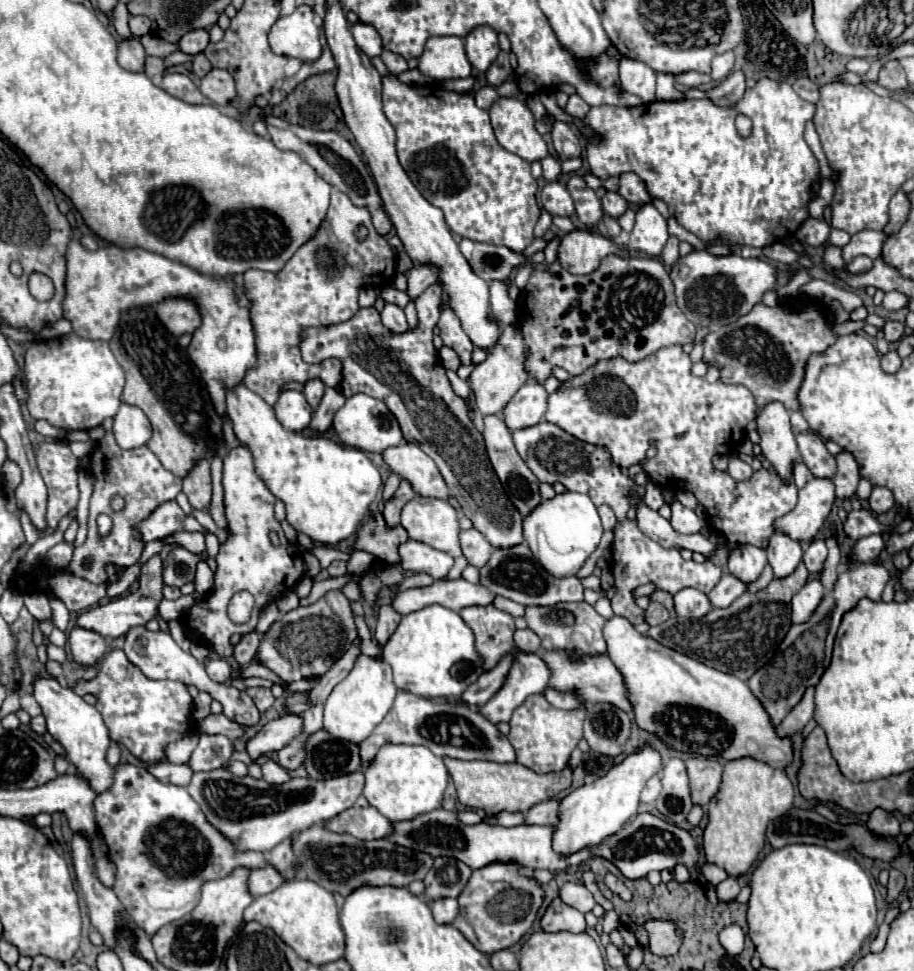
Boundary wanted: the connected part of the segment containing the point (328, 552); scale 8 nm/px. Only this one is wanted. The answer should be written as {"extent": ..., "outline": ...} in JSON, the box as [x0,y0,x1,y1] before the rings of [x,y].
{"extent":[311,546,349,568],"outline":[[[313,546],[311,548],[311,554],[315,554],[317,556],[317,560],[321,562],[321,566],[323,568],[327,568],[333,560],[349,560],[349,554],[343,554],[343,552],[339,552],[339,550],[333,550],[333,548],[329,548],[329,546]]]}

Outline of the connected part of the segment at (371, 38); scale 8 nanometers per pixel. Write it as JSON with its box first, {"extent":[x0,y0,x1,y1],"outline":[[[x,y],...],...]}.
{"extent":[351,22,383,56],"outline":[[[355,22],[355,24],[351,26],[351,34],[353,34],[357,46],[359,46],[367,56],[379,56],[379,52],[383,50],[383,46],[381,46],[381,36],[379,36],[379,32],[377,32],[371,24]]]}

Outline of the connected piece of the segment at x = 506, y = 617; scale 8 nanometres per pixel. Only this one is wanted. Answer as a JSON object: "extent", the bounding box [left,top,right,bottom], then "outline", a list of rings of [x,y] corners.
{"extent":[459,606,513,670],"outline":[[[469,606],[459,614],[475,634],[475,646],[483,656],[485,670],[493,668],[513,648],[513,616],[495,606]]]}

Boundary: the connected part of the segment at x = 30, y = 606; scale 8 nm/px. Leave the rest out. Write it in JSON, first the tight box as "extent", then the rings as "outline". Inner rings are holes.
{"extent":[25,592,51,620],"outline":[[[25,592],[25,606],[37,620],[51,620],[49,598],[43,592]]]}

